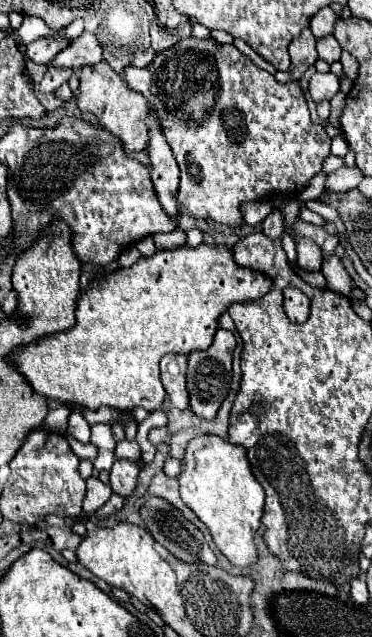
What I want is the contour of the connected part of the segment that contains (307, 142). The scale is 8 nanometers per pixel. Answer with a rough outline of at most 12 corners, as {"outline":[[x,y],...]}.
{"outline":[[182,39],[148,99],[178,203],[242,225],[240,203],[300,195],[328,133],[300,81],[234,45]]}

